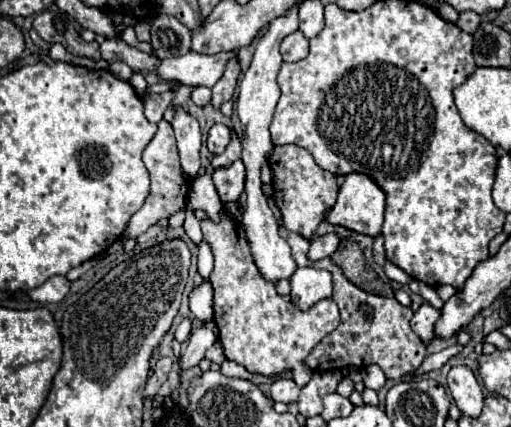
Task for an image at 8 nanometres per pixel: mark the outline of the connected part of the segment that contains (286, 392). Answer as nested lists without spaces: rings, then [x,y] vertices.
[[[279,379],[271,385],[271,397],[273,401],[281,401],[281,403],[293,403],[299,397],[299,387],[295,381],[287,381],[287,379]]]

